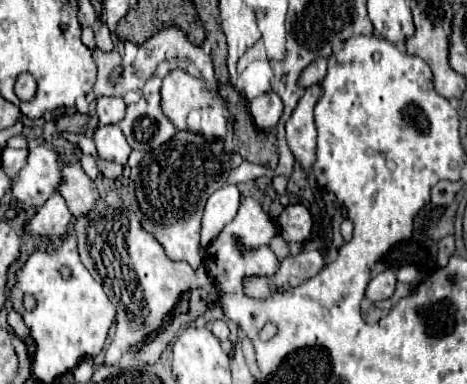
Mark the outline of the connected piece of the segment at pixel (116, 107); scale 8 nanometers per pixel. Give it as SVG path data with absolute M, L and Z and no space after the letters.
M97 98L97 116L101 124L119 124L125 116L123 98Z

